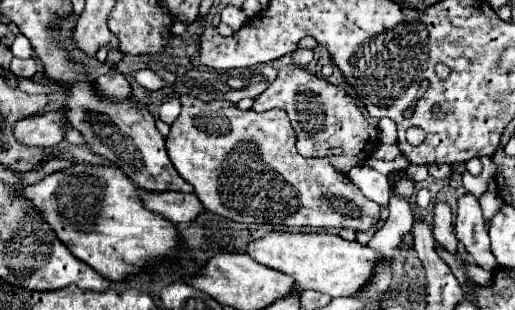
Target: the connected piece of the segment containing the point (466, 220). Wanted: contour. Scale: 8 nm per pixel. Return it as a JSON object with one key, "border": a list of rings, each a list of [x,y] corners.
{"border":[[[470,193],[460,197],[460,201],[458,201],[458,217],[454,223],[454,237],[458,243],[466,243],[466,249],[470,249],[472,257],[482,259],[486,253],[486,263],[480,263],[486,271],[492,273],[498,267],[496,257],[490,251],[486,219],[482,217],[478,199]]]}

